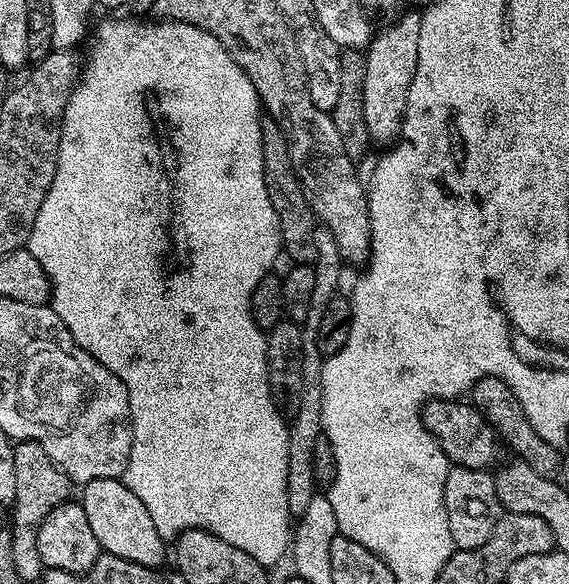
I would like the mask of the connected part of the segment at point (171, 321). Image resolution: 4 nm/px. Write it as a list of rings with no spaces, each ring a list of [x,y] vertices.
[[[111,16],[111,19],[109,19],[109,20],[108,20],[108,22],[103,22],[103,23],[101,23],[101,24],[100,24],[100,26],[99,26],[99,27],[97,27],[97,28],[96,28],[96,30],[95,30],[95,27],[94,27],[94,30],[93,30],[93,38],[94,38],[94,34],[95,34],[95,47],[93,47],[93,48],[92,48],[92,50],[91,50],[91,59],[89,59],[89,60],[88,60],[88,62],[87,62],[87,66],[86,66],[86,62],[85,62],[85,65],[84,65],[84,66],[83,66],[83,67],[82,67],[82,70],[81,70],[81,77],[80,77],[80,79],[79,79],[79,81],[78,81],[78,83],[77,83],[77,85],[76,85],[76,87],[75,87],[75,91],[74,91],[74,92],[72,92],[72,94],[71,94],[71,99],[70,99],[70,100],[68,100],[68,102],[67,102],[67,107],[66,107],[66,108],[65,108],[65,112],[64,112],[64,113],[63,113],[63,127],[62,127],[62,128],[61,128],[61,140],[60,140],[60,141],[59,141],[59,155],[58,155],[58,156],[57,156],[57,172],[56,172],[56,173],[55,173],[55,175],[54,175],[54,176],[53,176],[53,184],[52,184],[52,185],[51,185],[51,187],[50,187],[50,188],[49,188],[49,192],[45,192],[45,200],[41,200],[41,212],[37,212],[37,220],[33,220],[33,232],[29,232],[29,240],[28,240],[28,241],[27,241],[27,244],[26,244],[26,247],[25,247],[25,249],[26,249],[26,250],[28,250],[28,251],[29,251],[29,253],[30,253],[30,254],[31,254],[31,255],[33,255],[33,257],[34,257],[34,258],[35,258],[35,259],[37,259],[37,261],[38,261],[38,262],[39,262],[39,263],[40,263],[40,264],[41,264],[41,268],[45,268],[45,276],[46,276],[46,277],[47,277],[47,279],[48,279],[48,280],[49,280],[49,281],[51,281],[51,301],[50,301],[50,303],[49,303],[49,305],[50,305],[50,307],[51,307],[51,309],[52,309],[52,310],[55,310],[55,311],[56,311],[56,312],[57,312],[57,316],[58,316],[58,317],[59,317],[59,318],[60,318],[60,320],[61,320],[61,321],[63,321],[63,323],[64,323],[64,324],[65,324],[65,328],[69,328],[69,332],[70,332],[70,333],[71,333],[71,335],[72,335],[72,336],[73,336],[73,340],[74,340],[74,341],[75,341],[75,342],[76,342],[76,343],[77,343],[77,345],[78,345],[78,346],[79,346],[79,347],[81,347],[81,349],[83,349],[83,350],[84,350],[84,351],[85,351],[85,352],[89,352],[89,356],[93,356],[93,357],[94,357],[94,358],[96,358],[96,359],[97,359],[97,360],[98,360],[98,361],[99,361],[99,362],[100,362],[100,364],[101,364],[101,365],[102,365],[102,366],[104,366],[104,367],[105,367],[105,368],[109,368],[109,372],[113,372],[113,373],[114,373],[114,374],[115,374],[115,375],[117,375],[117,377],[118,377],[118,378],[119,378],[119,379],[121,379],[121,381],[122,381],[122,382],[123,382],[123,383],[124,383],[124,384],[125,384],[125,388],[126,388],[126,389],[127,389],[127,391],[128,391],[128,392],[129,392],[129,408],[130,408],[130,409],[131,409],[131,451],[130,451],[130,452],[129,452],[129,464],[128,464],[128,465],[127,465],[127,470],[126,470],[126,472],[124,472],[124,473],[123,473],[123,477],[122,477],[122,481],[124,481],[124,482],[126,482],[126,483],[127,483],[127,487],[128,487],[128,488],[129,488],[129,489],[131,489],[131,491],[132,491],[132,492],[133,492],[133,496],[137,496],[137,500],[141,500],[141,504],[145,504],[145,508],[146,508],[146,509],[147,509],[147,511],[149,511],[149,517],[151,517],[151,518],[152,518],[152,520],[153,520],[153,525],[155,525],[155,526],[156,526],[156,527],[157,527],[157,532],[161,532],[161,536],[162,536],[162,537],[163,537],[163,538],[164,538],[164,539],[165,539],[165,540],[174,540],[174,539],[176,539],[176,538],[178,538],[178,537],[179,537],[179,535],[180,535],[180,534],[183,534],[183,533],[184,533],[184,532],[186,532],[186,531],[187,531],[187,530],[208,530],[208,531],[209,531],[209,532],[210,532],[210,534],[212,534],[212,535],[213,535],[213,536],[221,536],[221,540],[225,540],[225,541],[226,541],[226,542],[228,542],[228,543],[229,543],[229,544],[233,544],[233,548],[241,548],[241,552],[249,552],[249,556],[253,556],[253,560],[257,560],[257,561],[258,561],[258,562],[260,562],[260,564],[262,564],[262,565],[263,565],[263,566],[264,566],[264,568],[271,568],[271,565],[273,565],[273,564],[274,564],[274,562],[275,562],[275,561],[277,561],[277,560],[278,560],[278,558],[279,558],[279,557],[281,557],[281,556],[282,556],[282,554],[283,554],[283,553],[285,553],[285,552],[286,552],[286,550],[287,550],[287,545],[289,545],[289,544],[290,544],[290,542],[291,542],[291,530],[290,530],[290,528],[289,528],[289,527],[287,527],[287,521],[289,521],[289,515],[288,515],[288,513],[287,513],[287,503],[286,503],[286,501],[287,501],[287,469],[288,469],[288,468],[289,468],[289,440],[288,440],[288,439],[287,439],[287,431],[288,431],[288,429],[289,429],[289,426],[288,426],[288,423],[287,423],[287,422],[286,422],[286,421],[285,421],[285,418],[284,418],[284,422],[283,422],[283,418],[282,418],[282,416],[283,416],[283,417],[284,417],[284,415],[283,415],[283,414],[282,414],[282,413],[281,413],[281,410],[280,410],[280,407],[278,407],[278,406],[276,406],[276,405],[275,405],[275,397],[273,397],[273,396],[272,396],[272,395],[271,395],[271,385],[270,385],[270,384],[269,384],[269,380],[268,380],[268,379],[267,379],[267,336],[266,336],[266,333],[264,333],[264,331],[262,331],[262,330],[260,330],[260,329],[259,329],[259,325],[258,325],[258,324],[256,324],[256,323],[255,323],[255,311],[254,311],[254,309],[253,309],[253,299],[254,299],[254,297],[255,297],[255,289],[256,289],[256,288],[257,288],[257,284],[261,284],[261,280],[262,280],[262,279],[263,279],[263,278],[264,278],[264,276],[266,276],[266,275],[267,275],[267,274],[269,274],[269,273],[272,273],[272,271],[274,271],[274,270],[275,270],[275,269],[276,269],[276,267],[275,267],[275,261],[277,261],[277,260],[278,260],[278,258],[279,258],[279,254],[280,254],[280,258],[281,258],[281,243],[280,243],[280,241],[279,241],[279,221],[278,221],[278,220],[277,220],[277,212],[273,212],[273,204],[272,204],[272,203],[271,203],[271,201],[270,201],[270,200],[269,200],[269,192],[268,192],[268,191],[267,191],[267,189],[266,189],[266,188],[265,188],[265,176],[264,176],[264,175],[263,175],[263,145],[262,145],[262,144],[261,144],[261,124],[260,124],[260,123],[259,123],[259,120],[260,120],[260,117],[261,117],[261,103],[260,103],[260,101],[259,101],[259,97],[258,97],[258,96],[257,96],[257,92],[256,92],[256,91],[255,91],[255,89],[254,89],[254,88],[253,88],[253,84],[252,84],[252,83],[251,83],[251,81],[250,81],[250,80],[249,80],[249,76],[245,76],[245,72],[244,72],[244,71],[243,71],[243,69],[242,69],[242,68],[241,68],[241,67],[240,67],[240,66],[239,66],[239,65],[238,65],[238,64],[236,64],[236,63],[235,63],[235,59],[234,59],[234,58],[232,58],[232,57],[231,57],[231,55],[230,55],[230,54],[228,54],[228,53],[227,53],[227,51],[226,51],[226,50],[224,50],[224,48],[223,48],[223,46],[222,46],[222,44],[220,44],[220,42],[219,42],[219,41],[218,41],[218,40],[216,40],[216,38],[214,38],[214,37],[213,37],[213,35],[211,35],[211,34],[210,34],[210,33],[209,33],[209,32],[205,32],[205,31],[204,31],[204,30],[202,30],[202,29],[201,29],[201,28],[197,28],[197,27],[196,27],[196,26],[194,26],[194,25],[193,25],[193,24],[185,24],[185,23],[184,23],[184,22],[173,22],[173,21],[170,21],[170,20],[155,20],[155,21],[151,21],[151,22],[152,22],[152,23],[151,23],[151,22],[130,22],[130,20],[129,20],[129,19],[127,19],[127,18],[115,18],[115,17],[119,17],[119,16]]]

